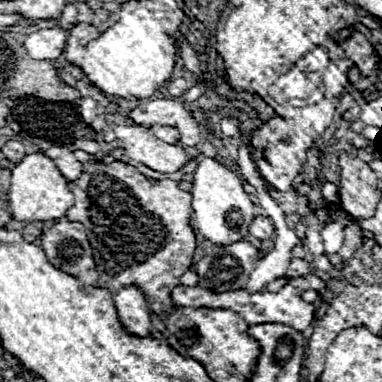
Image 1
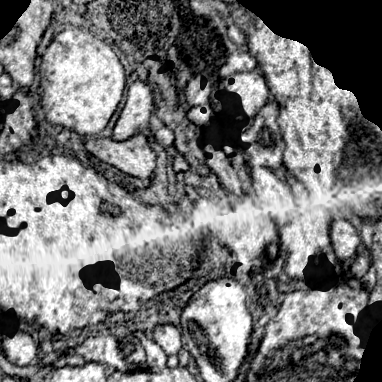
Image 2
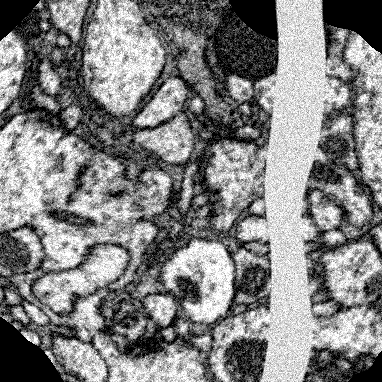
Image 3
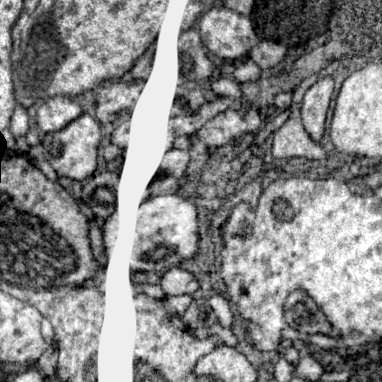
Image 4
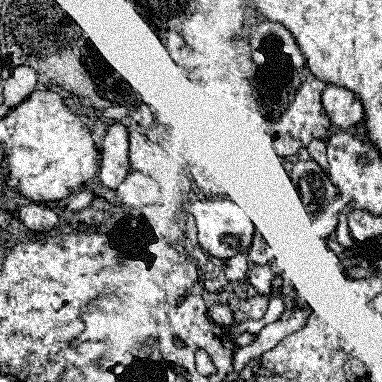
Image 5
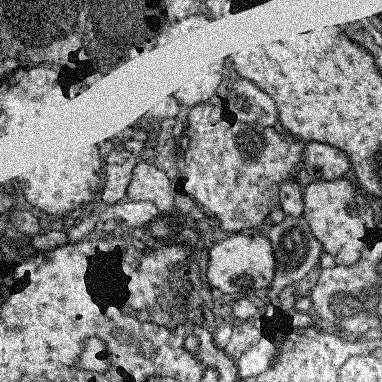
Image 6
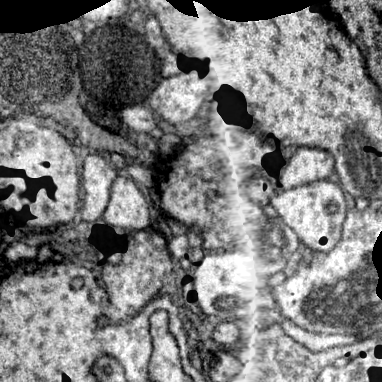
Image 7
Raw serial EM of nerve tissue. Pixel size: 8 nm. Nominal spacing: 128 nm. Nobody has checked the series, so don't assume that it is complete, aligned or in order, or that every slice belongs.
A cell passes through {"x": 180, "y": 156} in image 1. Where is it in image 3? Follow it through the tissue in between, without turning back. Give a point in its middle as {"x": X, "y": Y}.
{"x": 171, "y": 143}

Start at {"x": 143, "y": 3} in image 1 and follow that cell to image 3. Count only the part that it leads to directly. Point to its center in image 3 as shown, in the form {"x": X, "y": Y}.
{"x": 122, "y": 58}

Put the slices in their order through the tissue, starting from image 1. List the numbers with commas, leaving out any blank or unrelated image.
1, 5, 6, 7, 3, 4, 2

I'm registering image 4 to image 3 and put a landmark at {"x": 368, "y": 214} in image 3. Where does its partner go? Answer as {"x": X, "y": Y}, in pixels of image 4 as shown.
{"x": 100, "y": 111}

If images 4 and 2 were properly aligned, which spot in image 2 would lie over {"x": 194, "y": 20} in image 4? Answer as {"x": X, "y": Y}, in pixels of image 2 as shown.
{"x": 268, "y": 103}

